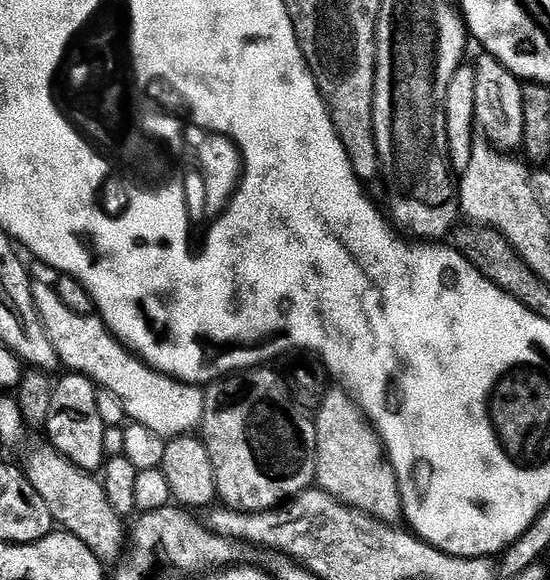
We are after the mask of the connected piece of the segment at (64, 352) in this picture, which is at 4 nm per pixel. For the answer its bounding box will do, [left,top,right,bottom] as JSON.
[31,282,204,439]

